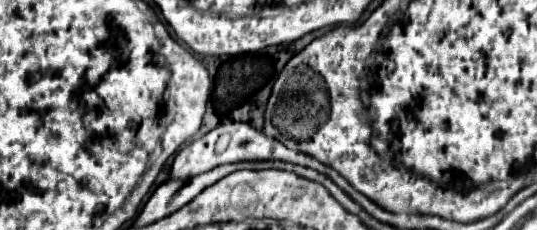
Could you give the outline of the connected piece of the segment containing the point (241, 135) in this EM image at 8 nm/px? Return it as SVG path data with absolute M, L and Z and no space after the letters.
M222 123L216 129L212 129L210 133L206 133L204 137L192 141L190 145L186 145L174 159L172 165L172 179L188 179L194 175L200 175L204 171L210 171L222 163L238 163L238 161L262 161L262 159L280 159L280 161L292 161L292 163L300 163L306 167L314 167L322 173L326 173L330 167L320 163L318 159L300 153L300 151L292 151L288 149L284 143L264 135L262 131L254 129L250 123Z

